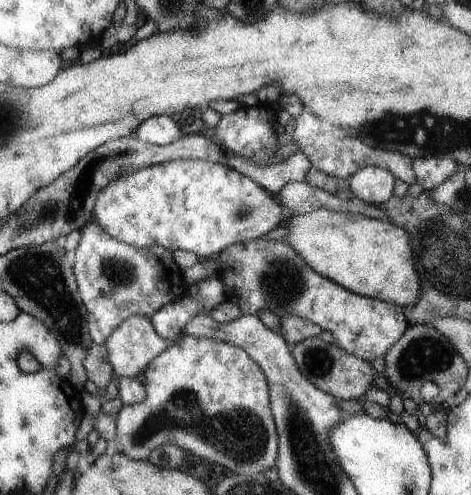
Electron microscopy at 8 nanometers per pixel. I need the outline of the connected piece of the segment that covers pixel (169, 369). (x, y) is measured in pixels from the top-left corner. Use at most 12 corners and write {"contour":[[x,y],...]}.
{"contour":[[185,335],[115,417],[120,453],[170,443],[242,476],[276,464],[262,369]]}

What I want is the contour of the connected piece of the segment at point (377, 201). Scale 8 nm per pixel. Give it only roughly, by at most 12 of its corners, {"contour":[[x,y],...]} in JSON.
{"contour":[[370,165],[347,181],[354,197],[381,205],[393,195],[396,178]]}

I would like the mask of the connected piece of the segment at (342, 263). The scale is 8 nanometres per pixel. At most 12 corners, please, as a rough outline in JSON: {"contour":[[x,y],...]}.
{"contour":[[319,208],[284,238],[320,276],[413,307],[410,233]]}

